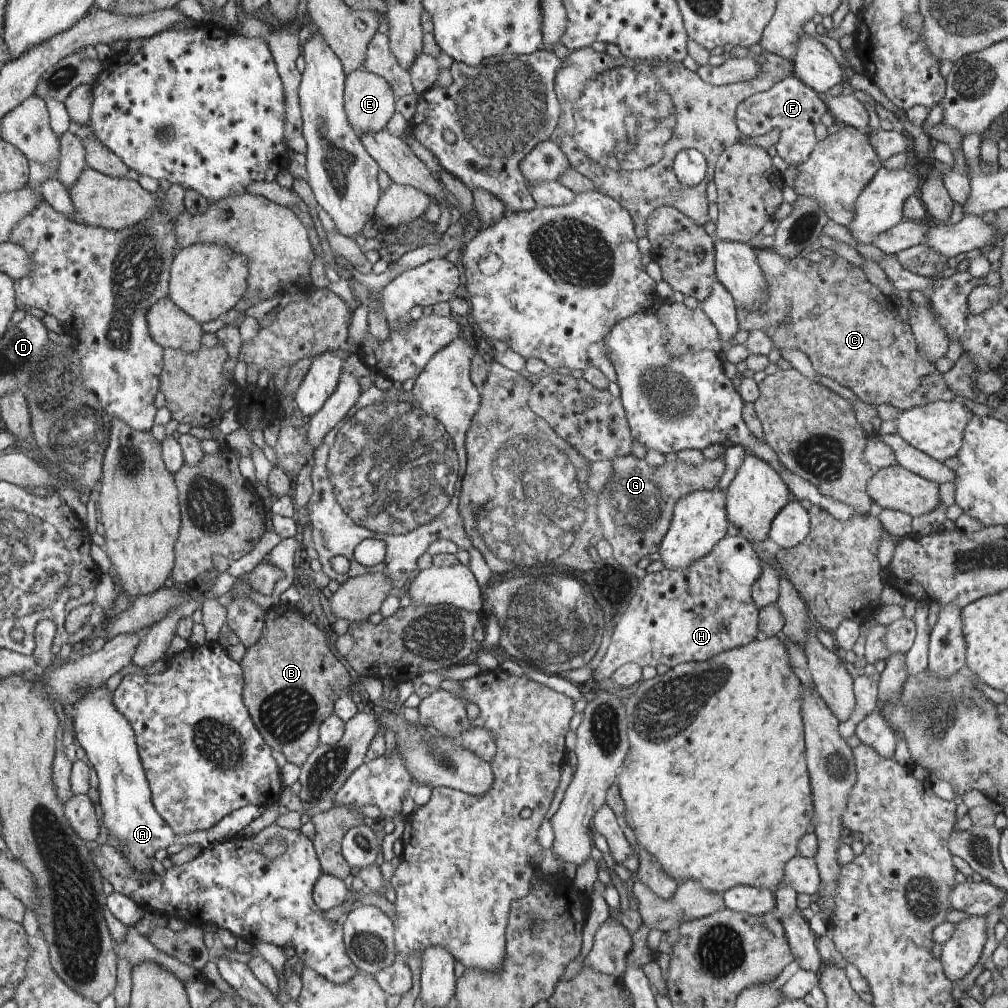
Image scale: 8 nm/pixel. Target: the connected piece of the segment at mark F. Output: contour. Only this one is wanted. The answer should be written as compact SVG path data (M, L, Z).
M792 76L777 82L770 90L749 96L737 108L736 117L741 133L752 139L758 139L778 129L781 134L775 144L777 154L790 166L797 167L808 160L816 146L814 132L816 126L821 123L822 116L829 117L829 110L822 96L806 86L798 77Z

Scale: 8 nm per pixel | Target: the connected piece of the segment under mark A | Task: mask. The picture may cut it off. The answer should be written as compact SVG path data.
M102 685L96 690L92 690L78 704L72 706L68 713L73 718L72 734L74 740L85 750L89 763L94 766L99 778L100 808L104 813L102 816L104 825L109 835L114 839L114 846L120 849L123 855L133 864L133 867L139 871L152 873L150 858L155 856L158 849L167 848L170 844L180 843L187 846L196 843L205 848L212 843L221 843L232 838L230 834L232 831L236 832L237 836L241 835L242 830L266 810L266 806L248 804L248 806L238 808L238 812L226 814L220 823L207 831L178 835L170 828L169 823L161 816L161 813L157 811L156 806L153 804L153 793L149 787L148 777L145 775L144 765L141 763L136 732L126 716L115 707L113 693L110 692L110 689L106 685Z

